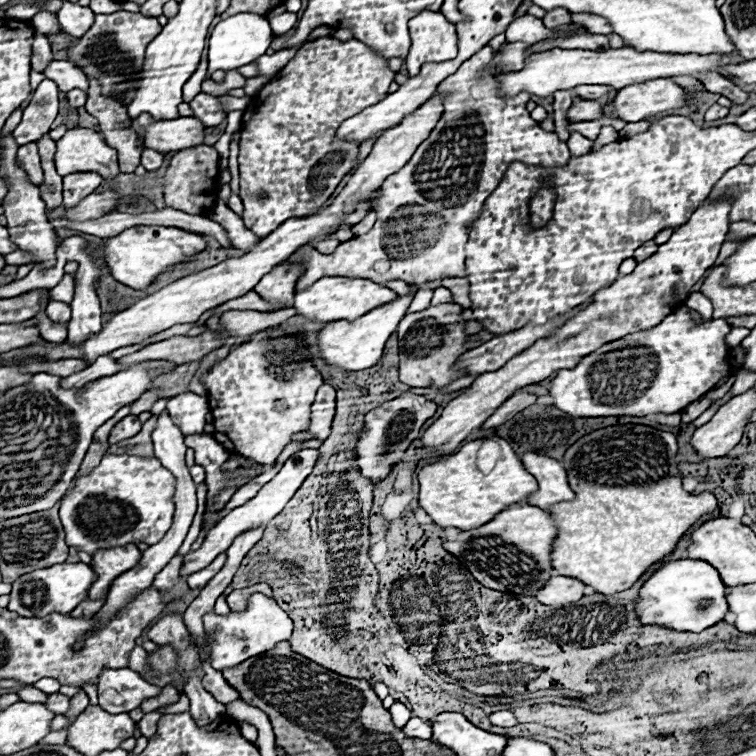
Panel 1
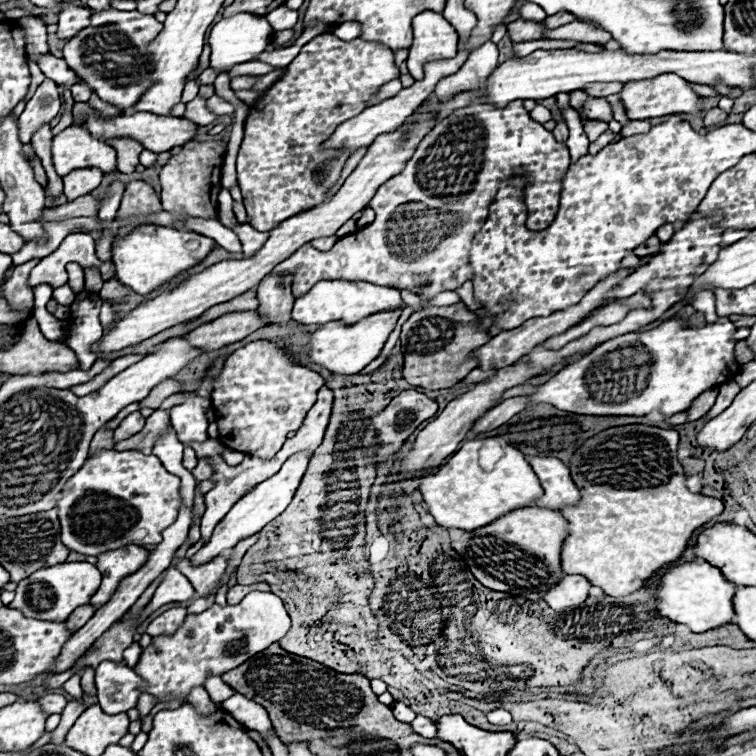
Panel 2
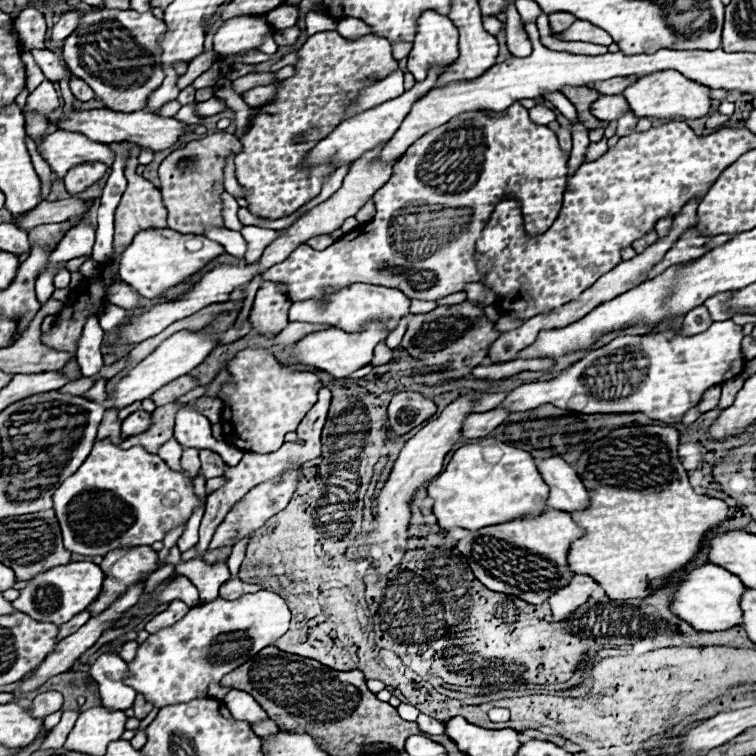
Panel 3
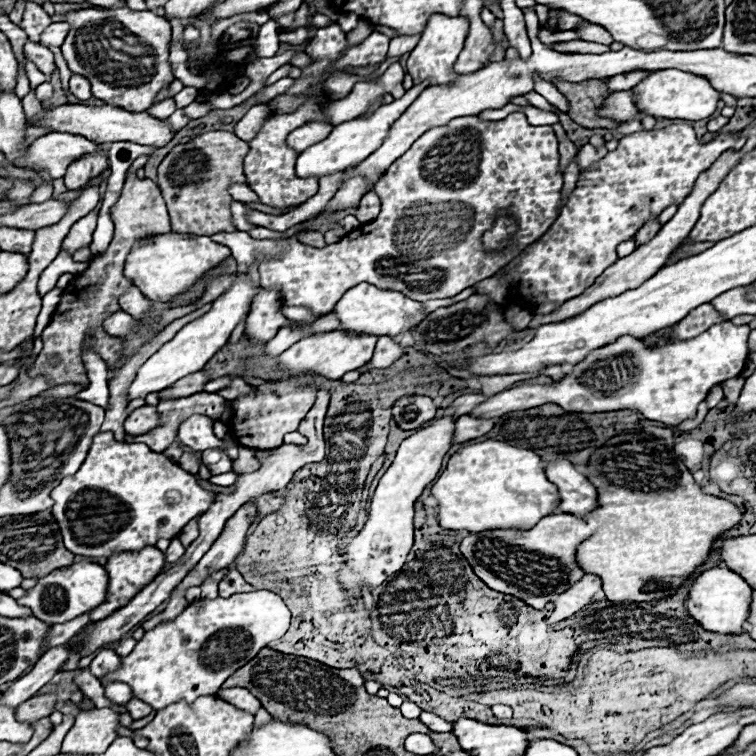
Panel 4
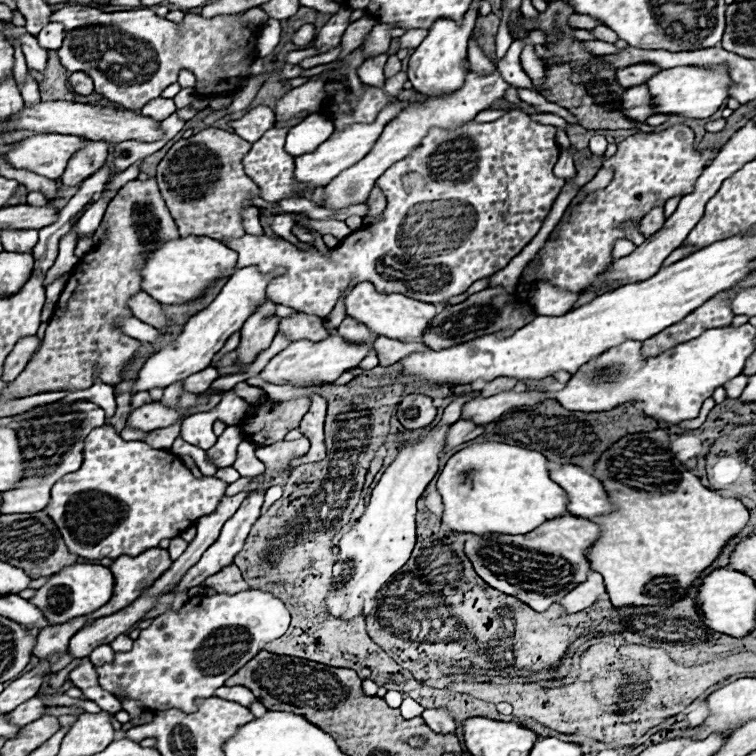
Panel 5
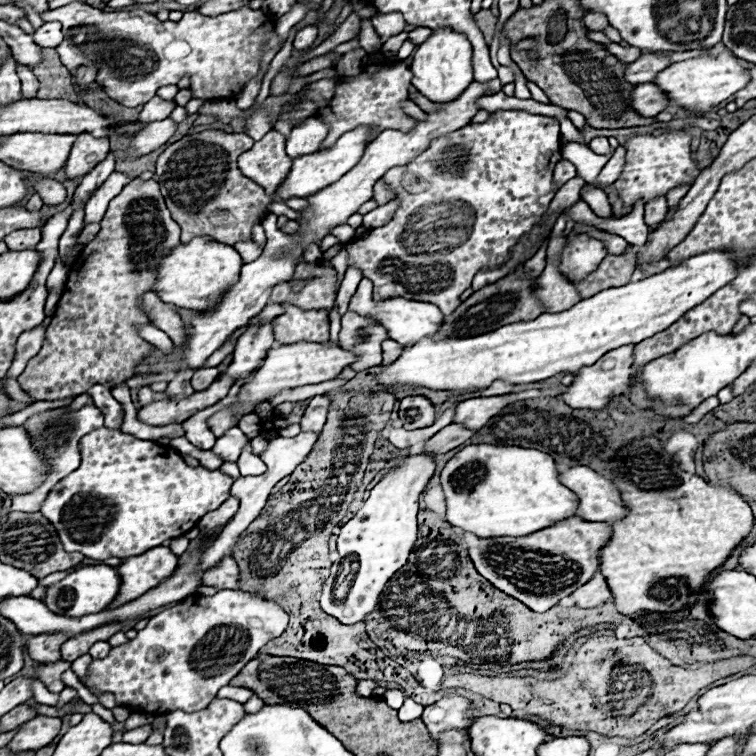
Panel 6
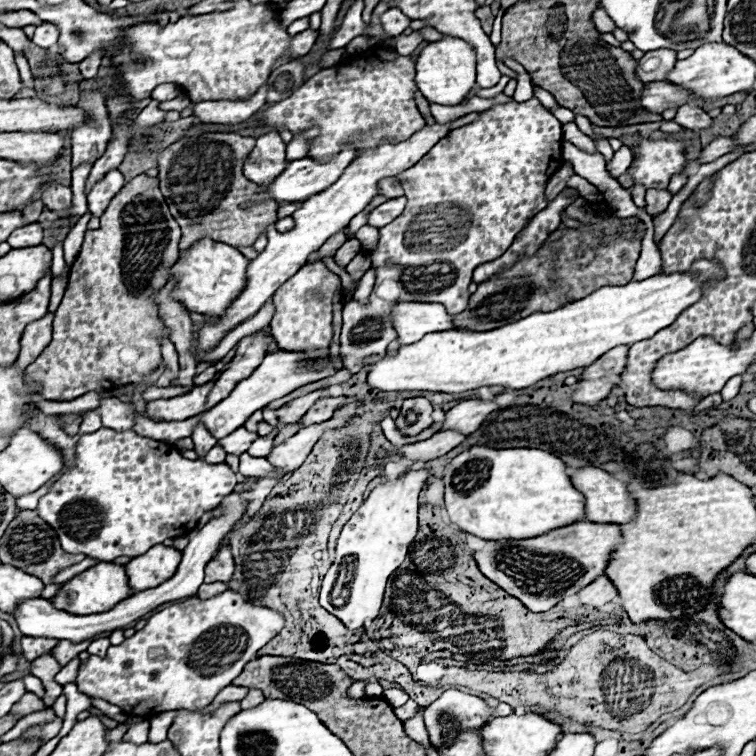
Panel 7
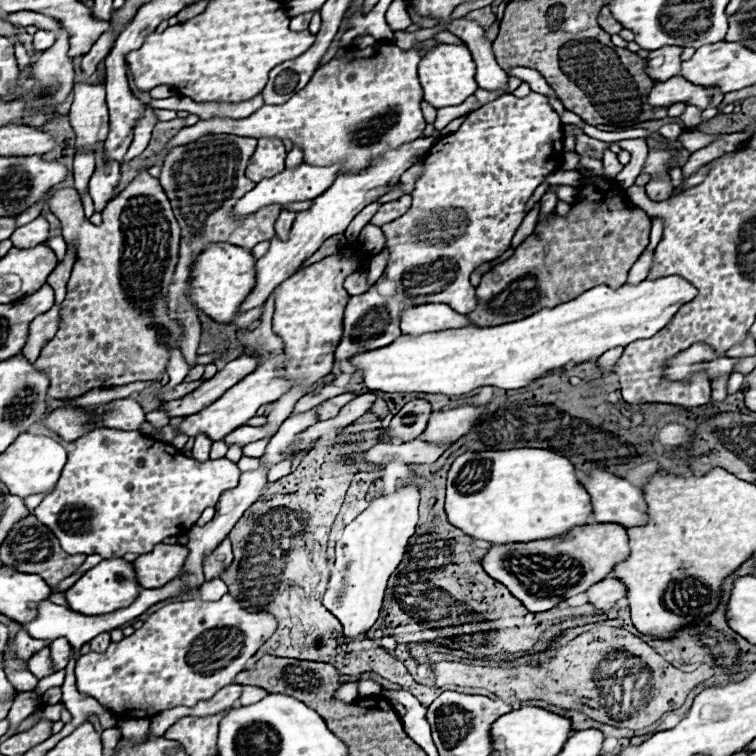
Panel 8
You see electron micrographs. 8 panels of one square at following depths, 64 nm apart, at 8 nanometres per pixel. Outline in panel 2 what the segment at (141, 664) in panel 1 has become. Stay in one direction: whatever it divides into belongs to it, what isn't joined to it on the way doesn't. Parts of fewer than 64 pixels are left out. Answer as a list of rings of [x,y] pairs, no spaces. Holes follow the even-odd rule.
[[[132,642],[132,644],[124,650],[124,662],[126,662],[130,668],[134,668],[134,664],[138,664],[138,660],[140,660],[140,652],[142,652],[142,648],[138,646],[138,642]]]

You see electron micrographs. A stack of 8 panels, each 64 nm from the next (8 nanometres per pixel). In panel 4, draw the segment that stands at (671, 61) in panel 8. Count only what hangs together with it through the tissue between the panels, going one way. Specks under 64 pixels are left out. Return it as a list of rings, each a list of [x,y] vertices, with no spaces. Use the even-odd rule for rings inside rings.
[[[636,70],[636,72],[624,72],[624,74],[616,74],[608,80],[608,88],[612,92],[620,92],[620,90],[630,90],[634,88],[638,82],[642,82],[646,76],[650,76],[648,70]]]

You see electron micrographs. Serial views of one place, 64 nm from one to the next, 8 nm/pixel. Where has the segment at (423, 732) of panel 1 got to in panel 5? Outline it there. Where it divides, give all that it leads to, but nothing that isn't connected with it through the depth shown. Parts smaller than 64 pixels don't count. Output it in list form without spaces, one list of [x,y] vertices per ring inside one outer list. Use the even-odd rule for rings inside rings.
[[[428,708],[422,712],[422,718],[436,734],[456,734],[460,728],[460,722],[446,708]]]

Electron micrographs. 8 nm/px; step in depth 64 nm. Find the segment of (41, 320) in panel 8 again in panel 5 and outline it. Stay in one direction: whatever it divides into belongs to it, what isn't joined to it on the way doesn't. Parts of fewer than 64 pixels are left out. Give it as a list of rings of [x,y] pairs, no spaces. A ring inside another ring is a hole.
[[[36,334],[34,336],[24,336],[16,342],[14,350],[8,354],[8,358],[4,362],[4,374],[2,374],[4,382],[12,382],[24,370],[24,366],[28,364],[32,354],[36,352],[38,344],[40,344],[40,340],[38,340]]]

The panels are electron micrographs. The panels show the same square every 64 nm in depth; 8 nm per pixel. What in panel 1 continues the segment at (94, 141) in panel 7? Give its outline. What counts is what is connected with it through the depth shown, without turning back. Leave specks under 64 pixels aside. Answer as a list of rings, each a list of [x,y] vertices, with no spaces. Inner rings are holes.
[[[74,172],[64,176],[64,206],[76,206],[84,196],[92,194],[102,184],[102,176],[96,172]]]

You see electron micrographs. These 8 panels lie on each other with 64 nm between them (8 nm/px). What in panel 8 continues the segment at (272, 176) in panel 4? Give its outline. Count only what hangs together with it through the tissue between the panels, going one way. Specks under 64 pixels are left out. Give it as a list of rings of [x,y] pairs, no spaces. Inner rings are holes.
[[[262,138],[258,140],[258,148],[248,162],[246,176],[252,182],[260,182],[262,178],[272,178],[276,176],[276,172],[284,170],[284,158],[286,158],[286,150],[278,138],[270,138],[270,140]]]

